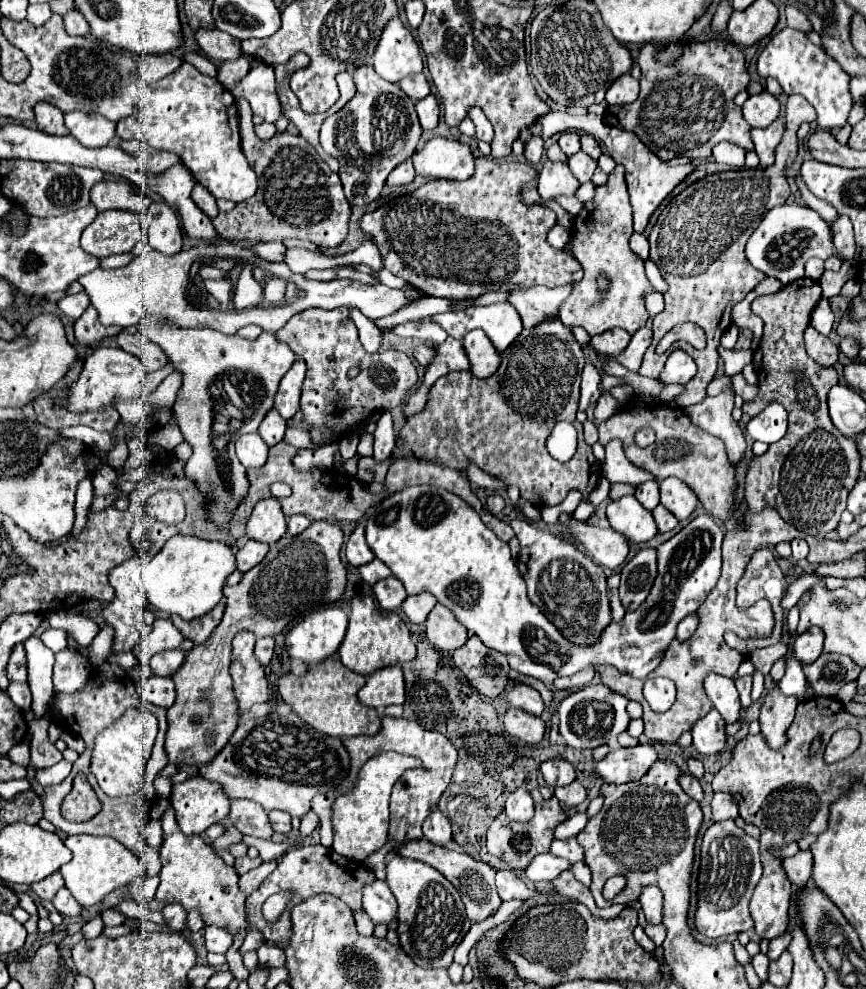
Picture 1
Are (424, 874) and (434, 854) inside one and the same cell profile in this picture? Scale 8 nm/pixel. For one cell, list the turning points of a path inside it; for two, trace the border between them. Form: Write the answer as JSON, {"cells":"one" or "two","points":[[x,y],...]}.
{"cells":"two","points":[[398,854],[402,857],[428,863],[428,865],[440,871],[444,877],[447,877],[450,883],[460,892],[467,916],[473,922]]}

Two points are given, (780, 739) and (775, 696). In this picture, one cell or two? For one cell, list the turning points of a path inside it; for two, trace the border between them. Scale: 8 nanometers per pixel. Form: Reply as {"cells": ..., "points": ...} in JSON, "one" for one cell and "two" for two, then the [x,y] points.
{"cells":"one","points":[[778,718]]}

